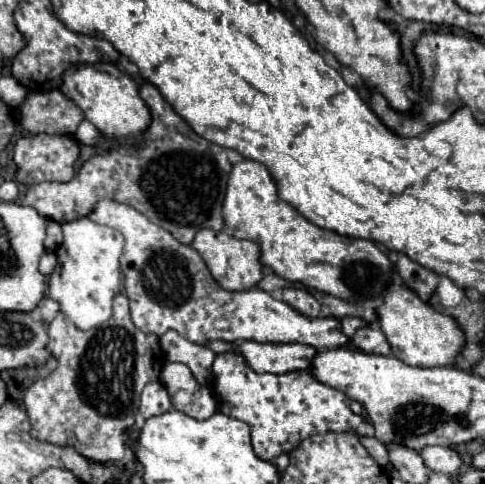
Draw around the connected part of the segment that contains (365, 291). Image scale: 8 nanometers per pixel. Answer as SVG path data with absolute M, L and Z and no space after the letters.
M243 159L233 165L229 181L227 181L225 201L223 201L223 221L225 221L225 227L233 229L233 237L255 241L261 249L260 261L262 265L273 269L273 272L287 281L301 283L301 285L317 289L317 291L325 291L325 293L335 295L345 301L361 301L367 297L379 299L391 283L391 267L393 265L389 263L387 255L373 241L343 237L335 231L321 229L321 227L313 225L311 221L307 221L289 203L279 199L275 181L271 179L265 165L259 161Z

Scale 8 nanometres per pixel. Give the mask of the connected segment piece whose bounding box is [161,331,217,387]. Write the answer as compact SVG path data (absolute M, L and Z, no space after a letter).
M167 331L161 337L161 347L170 362L185 363L201 385L211 387L211 363L217 355L209 347L195 345L177 331Z

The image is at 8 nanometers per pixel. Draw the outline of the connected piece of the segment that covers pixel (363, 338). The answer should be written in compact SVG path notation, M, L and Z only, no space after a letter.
M373 327L357 329L351 343L365 353L377 353L377 355L389 355L391 353L391 347L389 347L385 335L379 329L373 329Z

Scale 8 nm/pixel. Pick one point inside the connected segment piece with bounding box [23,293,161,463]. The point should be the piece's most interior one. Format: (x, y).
(100, 374)

